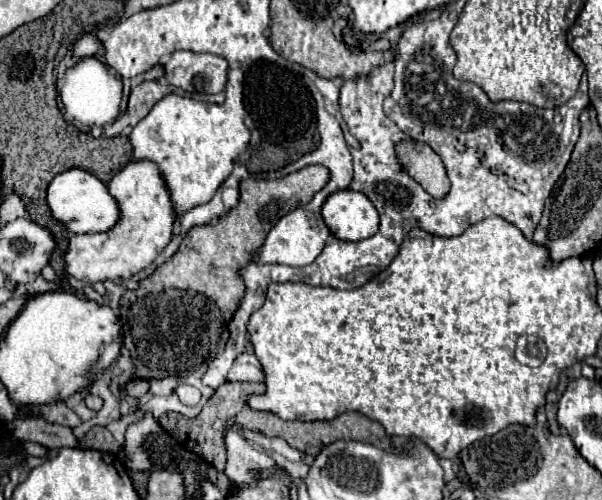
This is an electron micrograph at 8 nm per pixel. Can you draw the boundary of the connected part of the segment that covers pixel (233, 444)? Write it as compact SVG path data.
M226 432L224 444L226 444L226 456L228 456L224 474L234 484L244 484L252 480L250 470L264 470L264 468L276 466L276 462L270 456L254 450L238 432Z

